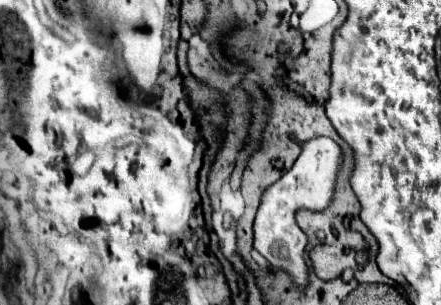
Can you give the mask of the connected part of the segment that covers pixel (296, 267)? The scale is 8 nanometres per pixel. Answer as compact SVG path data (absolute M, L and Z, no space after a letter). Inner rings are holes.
M314 138L304 144L302 156L291 169L264 192L262 204L256 212L254 220L254 248L276 268L284 270L296 286L304 286L308 282L308 268L304 260L304 250L308 246L308 236L300 230L294 220L294 212L305 207L316 207L322 211L332 202L334 180L340 168L342 152L338 144L330 138ZM326 196L326 197L324 197Z

